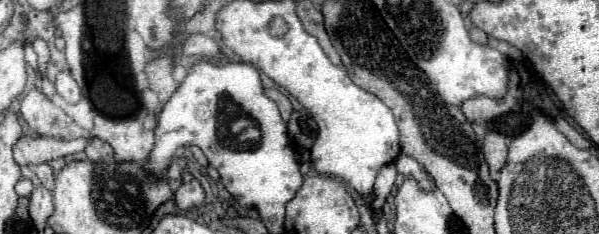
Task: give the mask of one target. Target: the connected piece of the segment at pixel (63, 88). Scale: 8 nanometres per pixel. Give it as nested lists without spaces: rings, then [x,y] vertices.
[[[59,72],[57,80],[55,80],[57,92],[63,100],[67,100],[69,104],[77,104],[81,100],[81,88],[79,84],[73,80],[73,76],[69,72]]]

